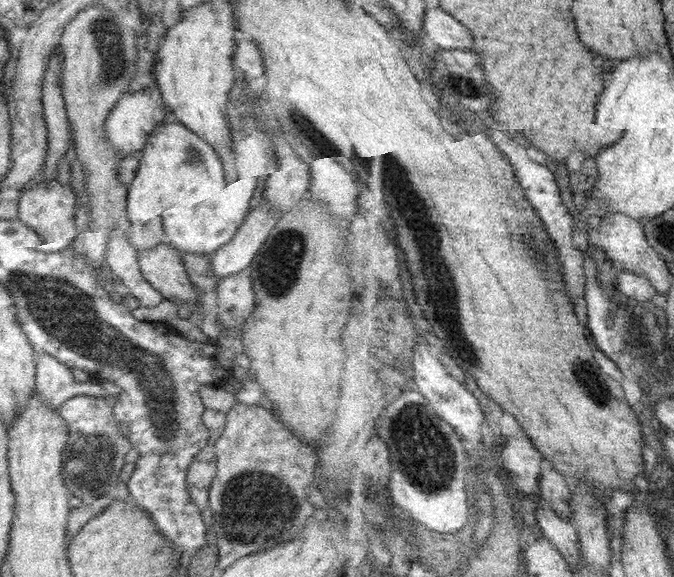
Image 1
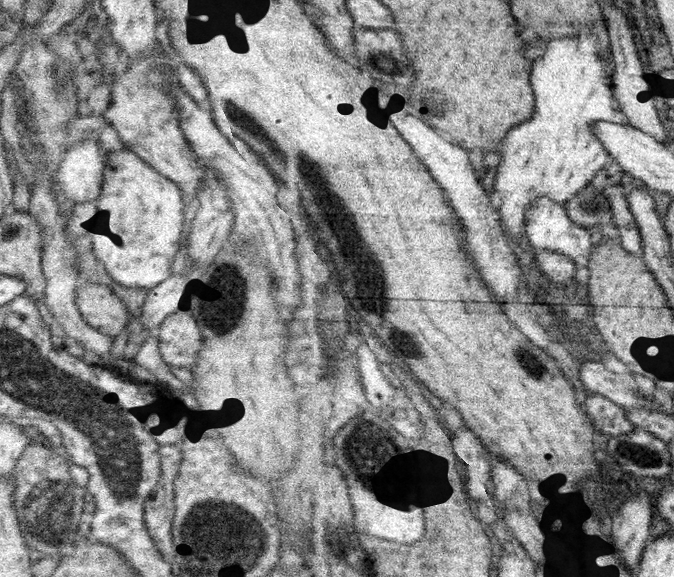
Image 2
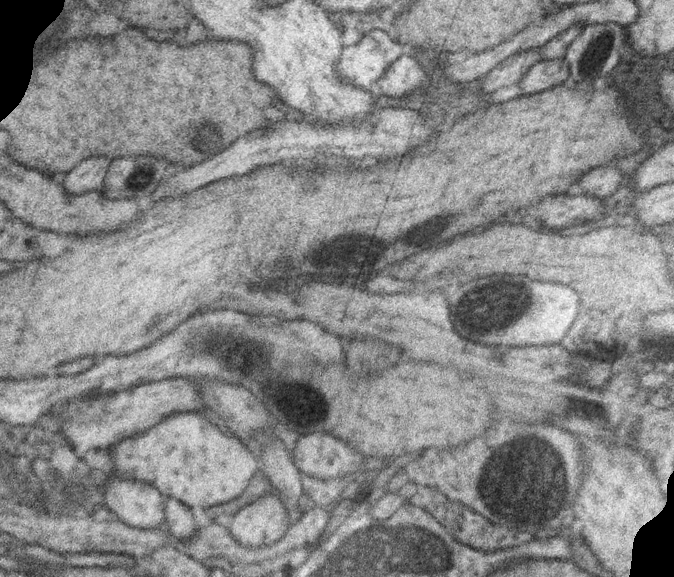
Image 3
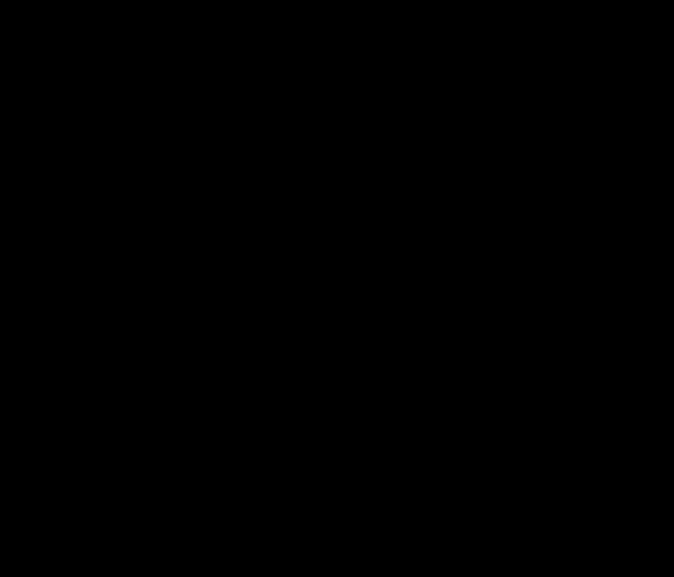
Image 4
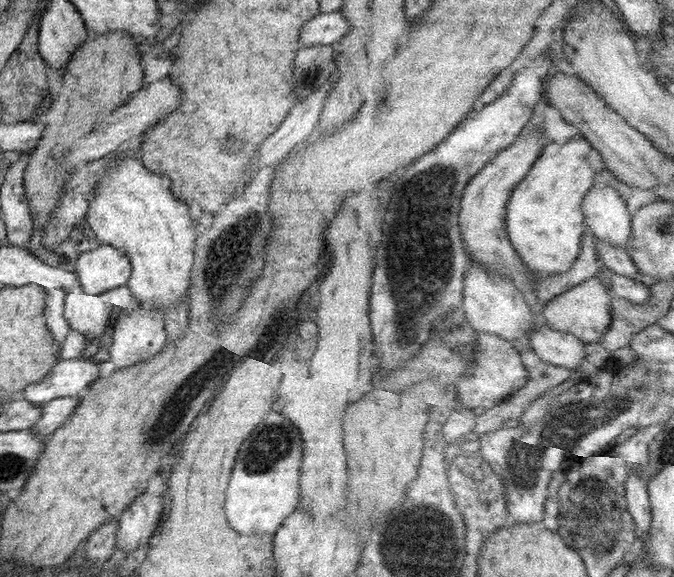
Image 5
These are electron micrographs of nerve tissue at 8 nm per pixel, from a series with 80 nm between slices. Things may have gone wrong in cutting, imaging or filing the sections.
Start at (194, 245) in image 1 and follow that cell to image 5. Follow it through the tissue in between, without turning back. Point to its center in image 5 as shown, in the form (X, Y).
(546, 220)

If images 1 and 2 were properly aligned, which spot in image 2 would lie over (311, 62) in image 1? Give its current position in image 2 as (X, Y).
(247, 58)

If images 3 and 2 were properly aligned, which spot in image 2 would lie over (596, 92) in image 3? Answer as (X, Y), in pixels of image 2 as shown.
(596, 464)

